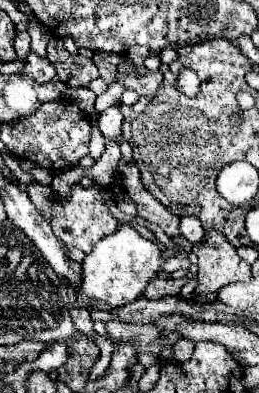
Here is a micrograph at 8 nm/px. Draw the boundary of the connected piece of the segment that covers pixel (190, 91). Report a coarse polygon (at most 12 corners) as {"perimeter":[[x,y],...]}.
{"perimeter":[[189,68],[179,70],[175,88],[187,98],[199,94],[199,76]]}

